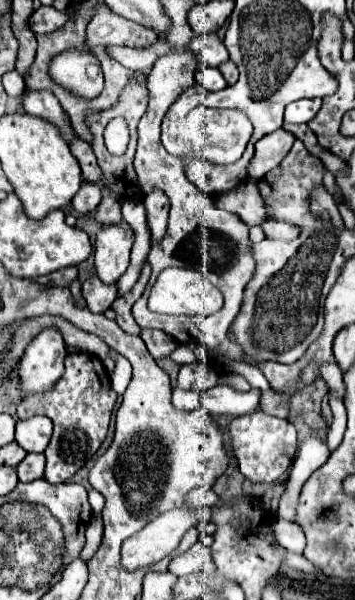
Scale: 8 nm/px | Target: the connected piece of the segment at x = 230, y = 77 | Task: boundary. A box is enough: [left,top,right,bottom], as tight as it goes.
[220,59,238,85]

